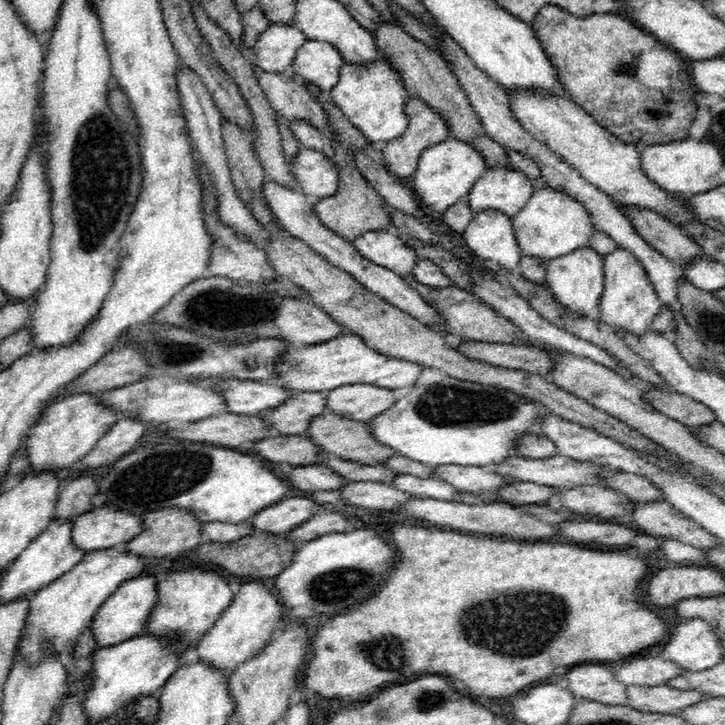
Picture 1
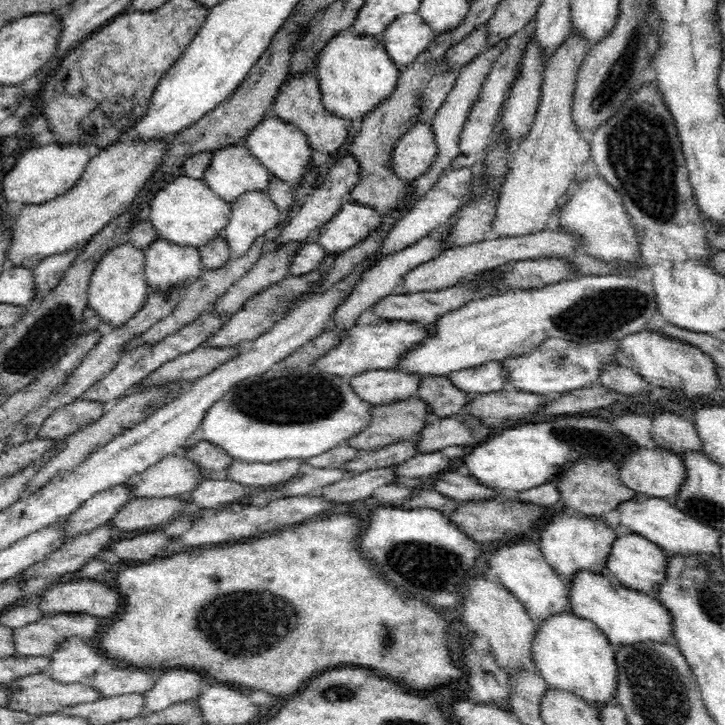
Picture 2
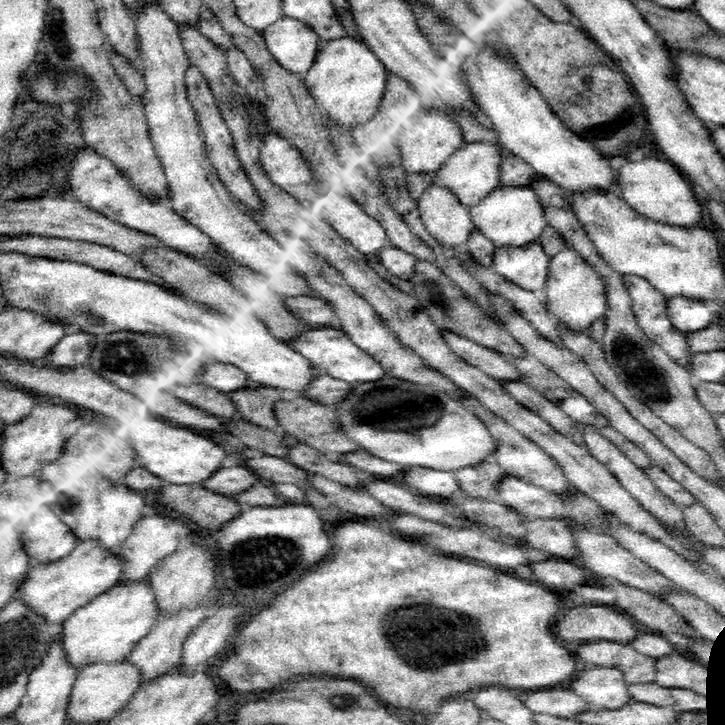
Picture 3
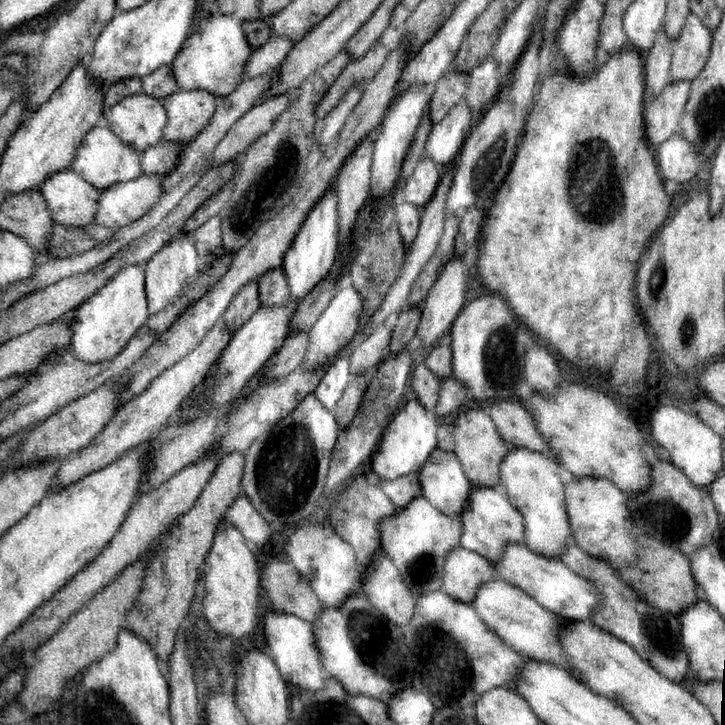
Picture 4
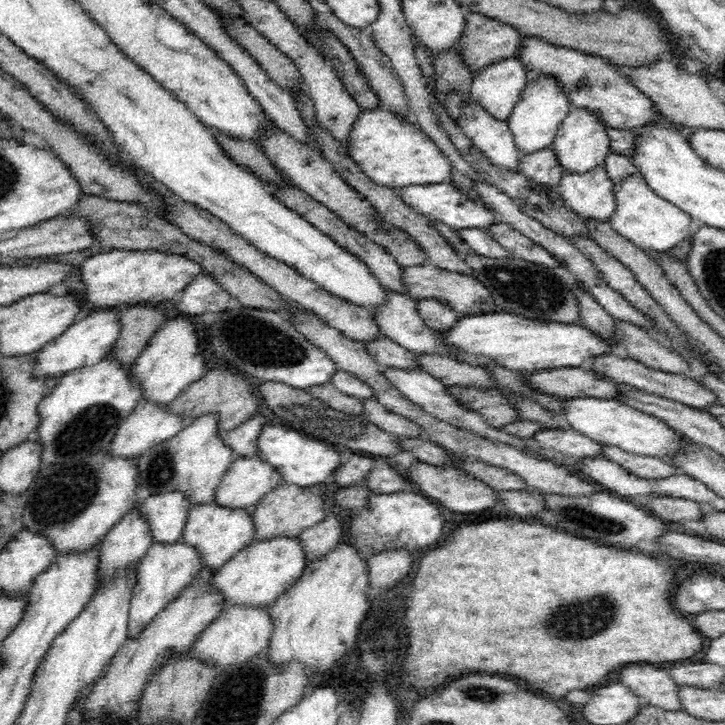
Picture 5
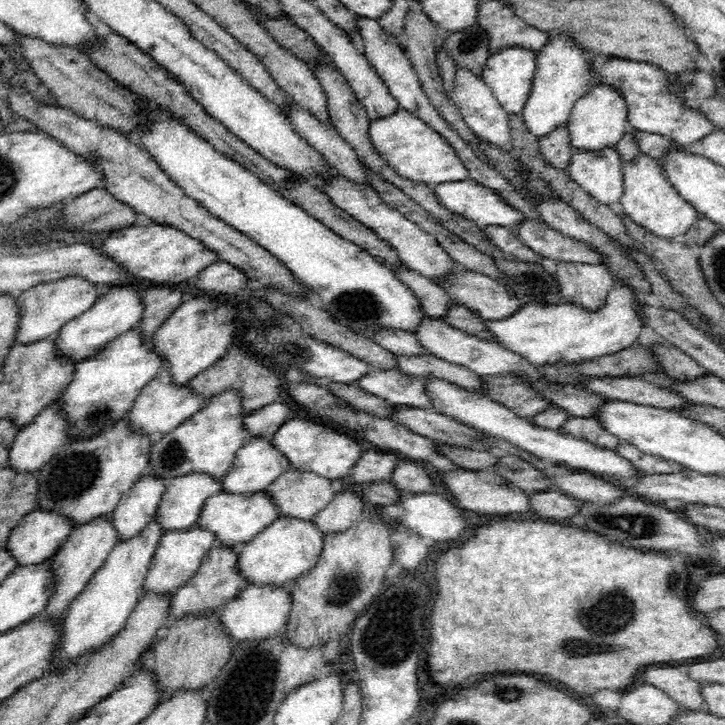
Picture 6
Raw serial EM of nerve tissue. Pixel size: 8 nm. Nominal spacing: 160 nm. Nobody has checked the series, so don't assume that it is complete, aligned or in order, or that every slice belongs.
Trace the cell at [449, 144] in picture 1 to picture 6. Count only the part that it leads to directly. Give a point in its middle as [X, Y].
[511, 73]

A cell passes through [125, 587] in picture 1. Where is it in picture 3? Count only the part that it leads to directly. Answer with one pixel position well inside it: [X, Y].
[48, 539]

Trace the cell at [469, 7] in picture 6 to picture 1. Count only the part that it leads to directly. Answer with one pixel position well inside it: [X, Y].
[373, 96]

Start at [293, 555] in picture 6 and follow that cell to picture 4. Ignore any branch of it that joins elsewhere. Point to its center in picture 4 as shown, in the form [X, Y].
[532, 480]

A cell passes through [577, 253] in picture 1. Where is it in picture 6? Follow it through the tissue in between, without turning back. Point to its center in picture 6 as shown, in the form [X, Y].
[601, 170]

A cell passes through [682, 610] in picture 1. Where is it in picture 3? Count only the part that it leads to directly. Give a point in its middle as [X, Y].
[637, 668]

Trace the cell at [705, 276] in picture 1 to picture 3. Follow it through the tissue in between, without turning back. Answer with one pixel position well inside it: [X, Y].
[689, 315]

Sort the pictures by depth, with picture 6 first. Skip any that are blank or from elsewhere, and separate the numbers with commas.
6, 5, 4, 3, 2, 1

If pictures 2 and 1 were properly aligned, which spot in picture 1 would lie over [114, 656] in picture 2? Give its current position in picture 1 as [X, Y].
[675, 642]

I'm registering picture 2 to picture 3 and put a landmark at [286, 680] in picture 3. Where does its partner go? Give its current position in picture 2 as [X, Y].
[368, 676]

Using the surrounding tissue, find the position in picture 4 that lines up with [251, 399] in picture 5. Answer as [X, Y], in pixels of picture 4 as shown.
[345, 459]

